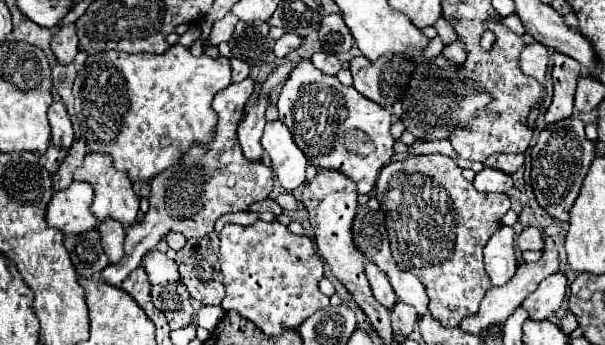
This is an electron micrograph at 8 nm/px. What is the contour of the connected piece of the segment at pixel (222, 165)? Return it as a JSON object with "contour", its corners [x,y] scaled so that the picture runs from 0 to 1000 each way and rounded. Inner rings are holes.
{"contour":[[[410,220],[393,243],[380,243],[354,278],[354,319],[360,325],[360,365],[357,400],[347,423],[321,423],[294,481],[271,493],[248,528],[248,609],[241,614],[238,638],[228,655],[215,655],[208,667],[208,707],[205,707],[205,748],[195,771],[182,765],[175,783],[165,788],[165,812],[185,829],[198,829],[202,812],[231,771],[231,754],[241,730],[248,730],[264,690],[271,690],[281,667],[301,672],[307,690],[331,690],[354,667],[354,643],[377,614],[400,614],[410,609],[417,586],[436,580],[446,568],[453,539],[453,504],[446,481],[433,470],[407,470],[397,412],[390,406],[390,365],[393,342],[403,325],[403,307],[420,267],[423,232]]]}

